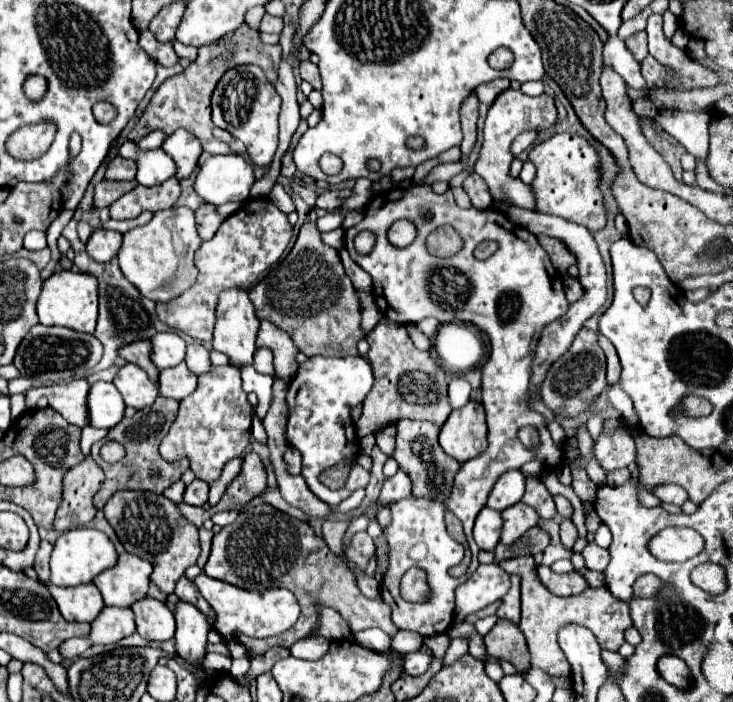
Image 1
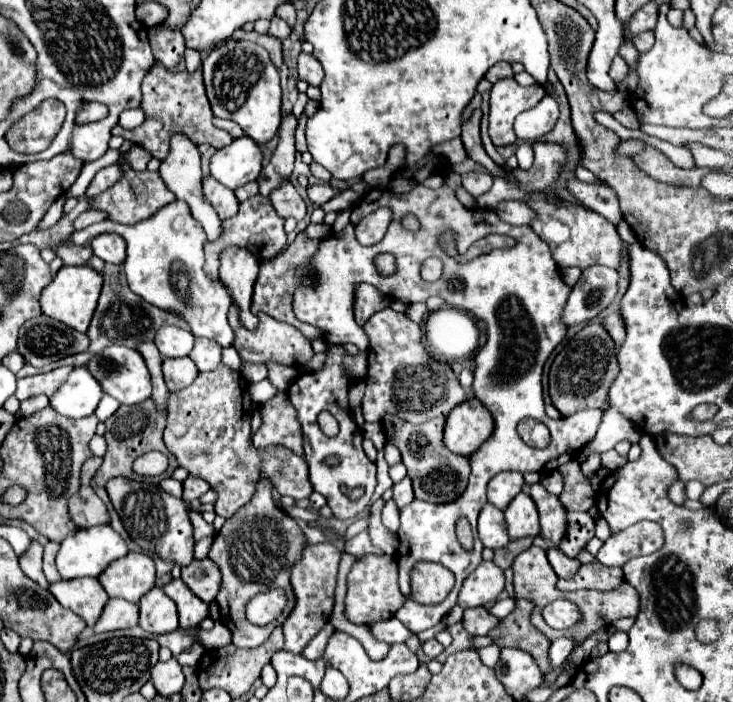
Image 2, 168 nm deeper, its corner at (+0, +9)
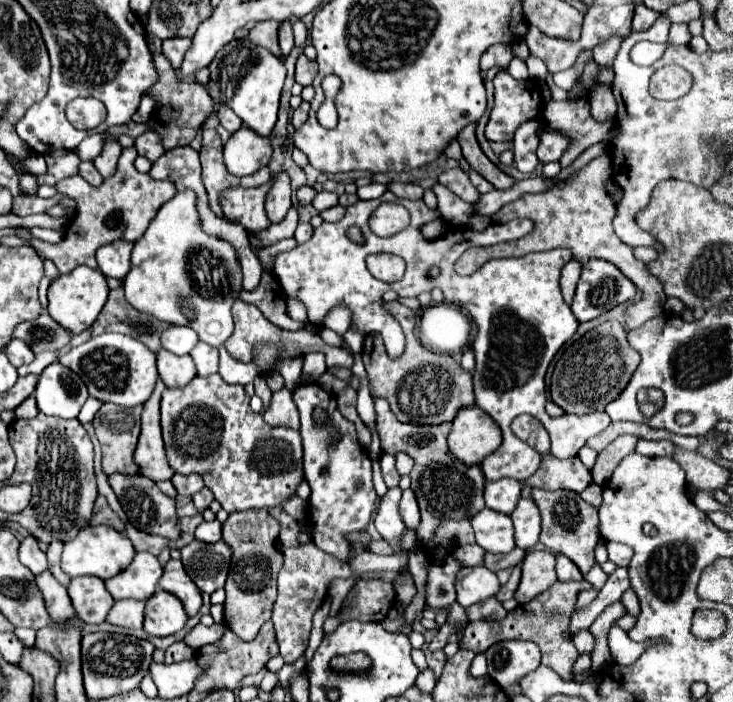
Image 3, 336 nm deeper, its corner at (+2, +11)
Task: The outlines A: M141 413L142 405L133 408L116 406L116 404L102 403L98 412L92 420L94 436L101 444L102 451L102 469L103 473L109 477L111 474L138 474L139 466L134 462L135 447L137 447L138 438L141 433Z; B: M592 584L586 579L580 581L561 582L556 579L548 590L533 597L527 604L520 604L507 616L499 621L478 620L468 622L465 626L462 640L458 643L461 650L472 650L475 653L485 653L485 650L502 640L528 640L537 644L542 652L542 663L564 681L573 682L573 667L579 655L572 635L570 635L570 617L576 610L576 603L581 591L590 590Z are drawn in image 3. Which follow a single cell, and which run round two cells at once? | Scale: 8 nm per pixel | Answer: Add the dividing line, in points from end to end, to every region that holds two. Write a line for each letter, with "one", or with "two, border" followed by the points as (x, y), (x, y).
A: one
B: one

